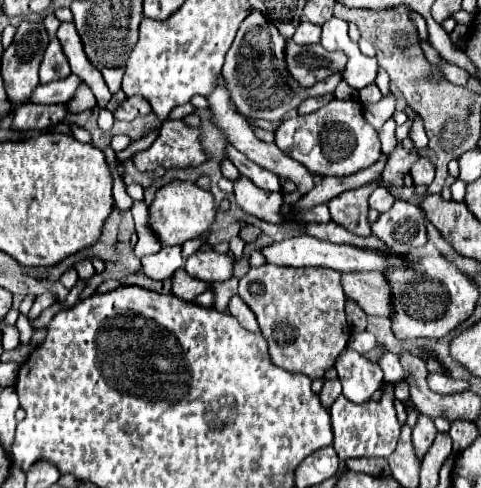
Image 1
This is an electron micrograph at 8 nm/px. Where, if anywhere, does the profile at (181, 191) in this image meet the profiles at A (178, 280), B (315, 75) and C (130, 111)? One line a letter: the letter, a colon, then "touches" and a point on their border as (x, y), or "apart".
A: apart
B: apart
C: apart

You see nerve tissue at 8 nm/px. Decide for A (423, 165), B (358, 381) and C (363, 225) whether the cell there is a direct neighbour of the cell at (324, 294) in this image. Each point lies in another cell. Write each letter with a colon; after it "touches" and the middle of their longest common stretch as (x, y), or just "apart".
A: apart
B: touches (338, 356)
C: apart

